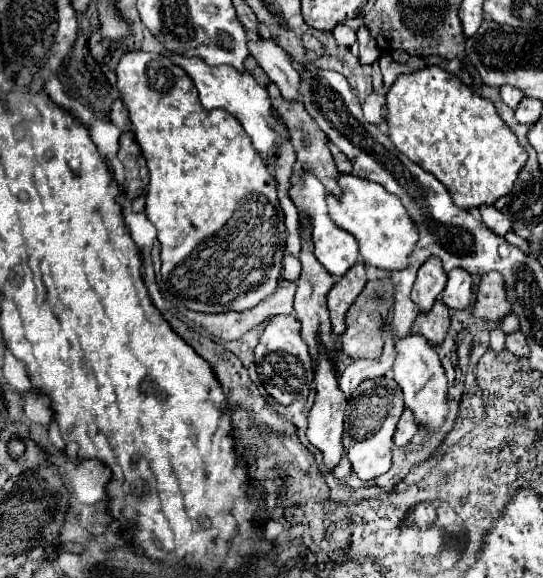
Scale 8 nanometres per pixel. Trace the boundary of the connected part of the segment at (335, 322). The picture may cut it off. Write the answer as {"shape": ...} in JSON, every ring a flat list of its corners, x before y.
{"shape":[[358,262,328,292,328,310,330,310,334,334,340,336,344,332,344,328,346,328,344,316,346,316,348,308,354,304,356,296,364,290,364,286,366,286,366,268,362,262]]}

